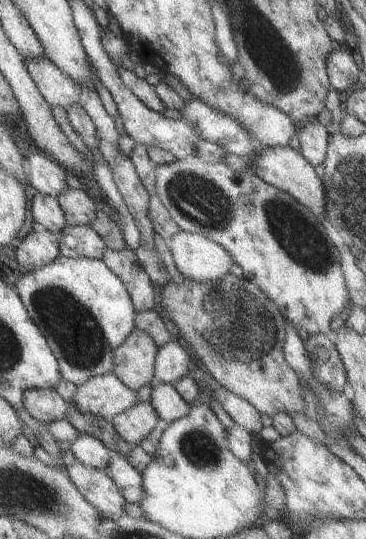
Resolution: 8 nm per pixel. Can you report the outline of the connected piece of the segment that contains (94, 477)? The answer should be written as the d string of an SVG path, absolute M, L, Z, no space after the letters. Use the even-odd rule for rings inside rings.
M75 462L66 466L66 474L79 493L97 508L103 518L116 520L125 515L125 499L106 470Z

